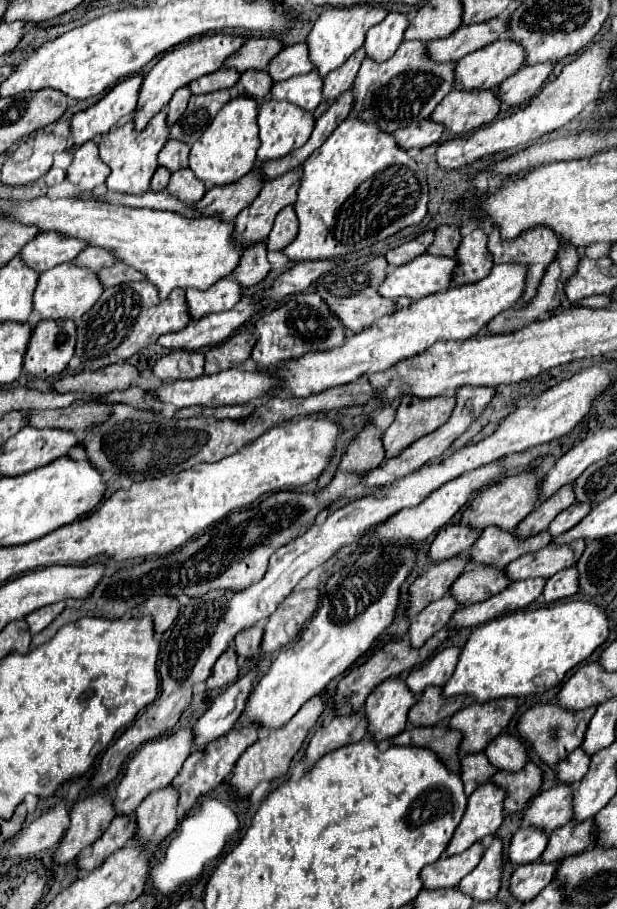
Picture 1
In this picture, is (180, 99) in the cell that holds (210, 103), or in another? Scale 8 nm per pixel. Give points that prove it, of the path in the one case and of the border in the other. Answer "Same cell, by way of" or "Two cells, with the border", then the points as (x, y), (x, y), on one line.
Two cells, with the border (171, 128), (174, 126), (174, 123), (176, 123), (176, 121), (182, 116), (182, 113), (184, 113), (184, 111), (186, 110), (190, 97), (193, 94)

